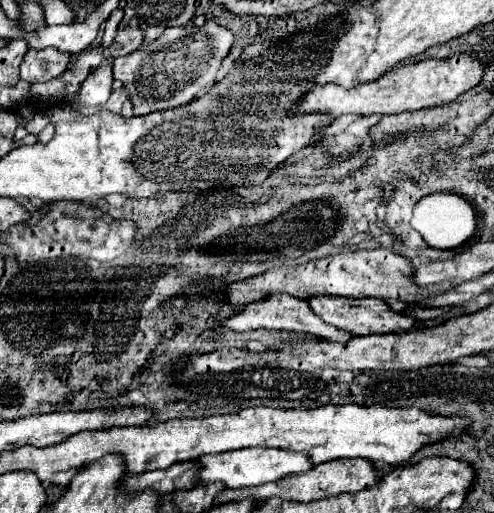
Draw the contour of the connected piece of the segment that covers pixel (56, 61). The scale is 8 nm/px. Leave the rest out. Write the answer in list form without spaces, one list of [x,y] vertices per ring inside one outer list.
[[[55,48],[29,50],[23,58],[19,78],[29,84],[49,82],[69,68],[69,58],[71,58],[71,54],[59,52]]]

